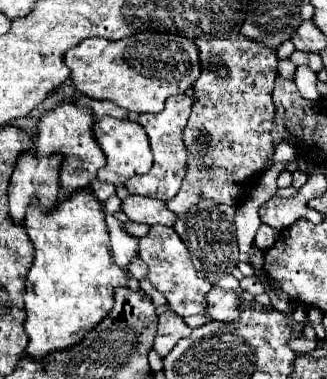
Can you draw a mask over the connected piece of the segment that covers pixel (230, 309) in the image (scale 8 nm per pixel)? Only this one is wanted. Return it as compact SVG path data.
M214 287L212 291L208 291L208 295L206 295L206 303L208 303L206 315L212 321L222 321L222 323L238 319L238 315L240 315L238 293L242 293L242 289L222 291L220 287Z

